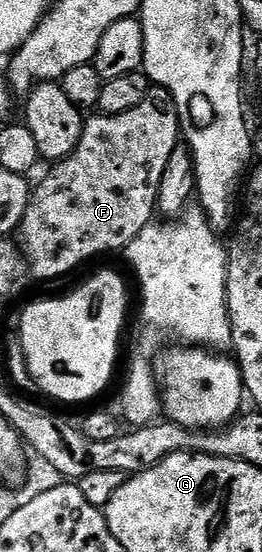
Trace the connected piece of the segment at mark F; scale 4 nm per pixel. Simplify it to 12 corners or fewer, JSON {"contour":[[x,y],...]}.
{"contour":[[150,88],[90,116],[32,190],[19,230],[53,281],[128,250],[182,137]]}

